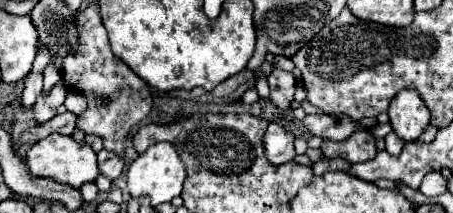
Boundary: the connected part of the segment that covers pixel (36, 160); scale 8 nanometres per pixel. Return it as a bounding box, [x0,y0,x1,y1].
[25,134,99,188]

